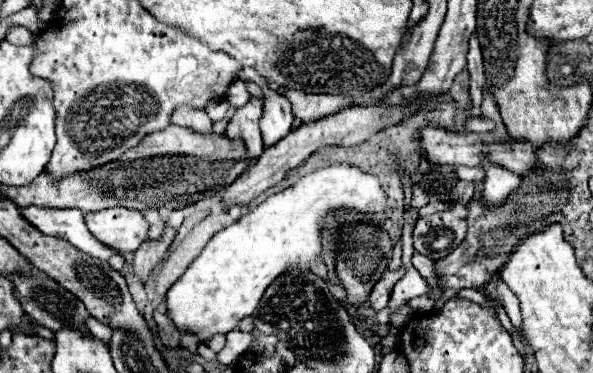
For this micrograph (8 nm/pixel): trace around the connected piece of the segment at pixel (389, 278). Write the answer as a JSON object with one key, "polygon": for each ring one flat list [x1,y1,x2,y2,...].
{"polygon":[[401,266,397,272,387,270,387,272,381,276,381,280,375,284,375,288,373,288,371,296,369,296,371,306,373,306,375,310,381,310,381,308,387,306,389,296,391,296,391,288,393,288,393,284,395,284,401,276,403,276,403,266]]}

